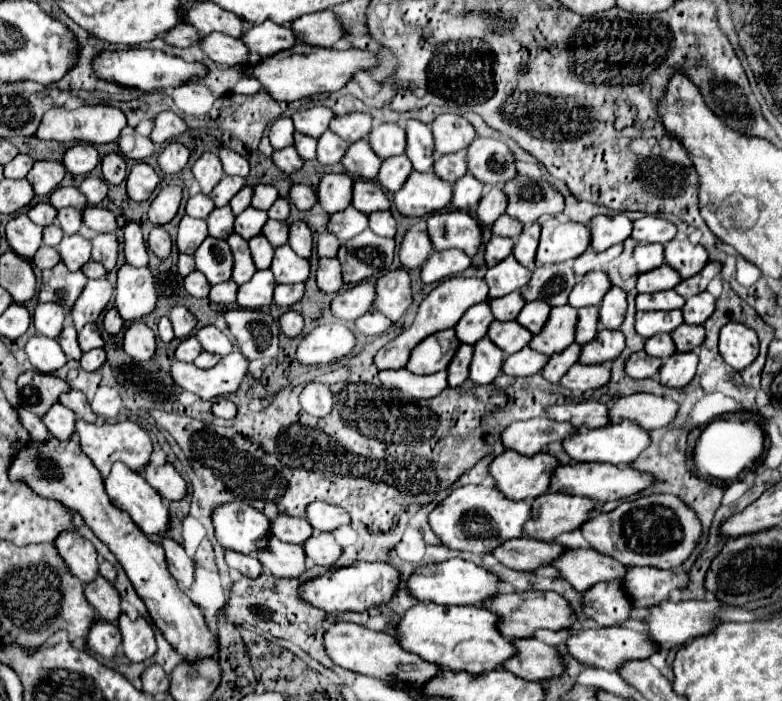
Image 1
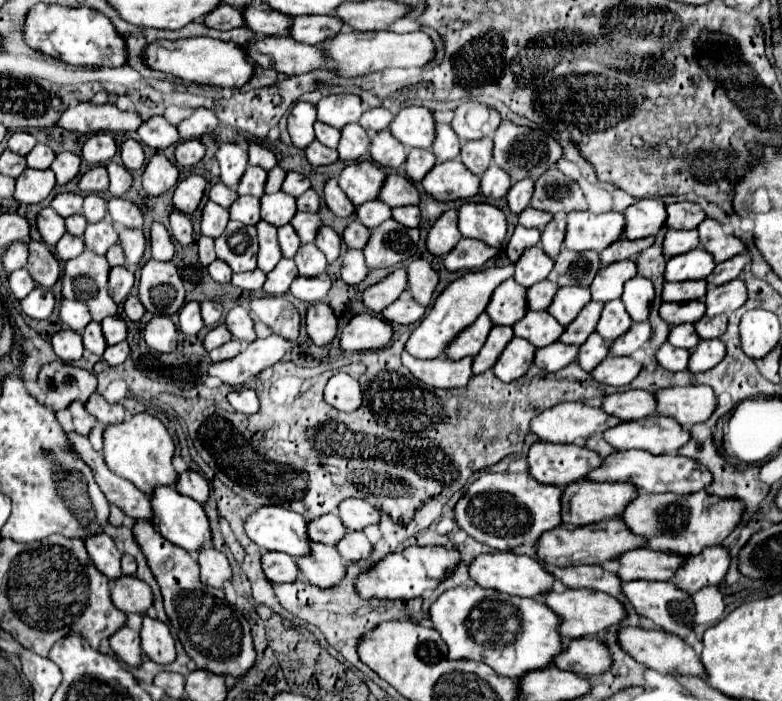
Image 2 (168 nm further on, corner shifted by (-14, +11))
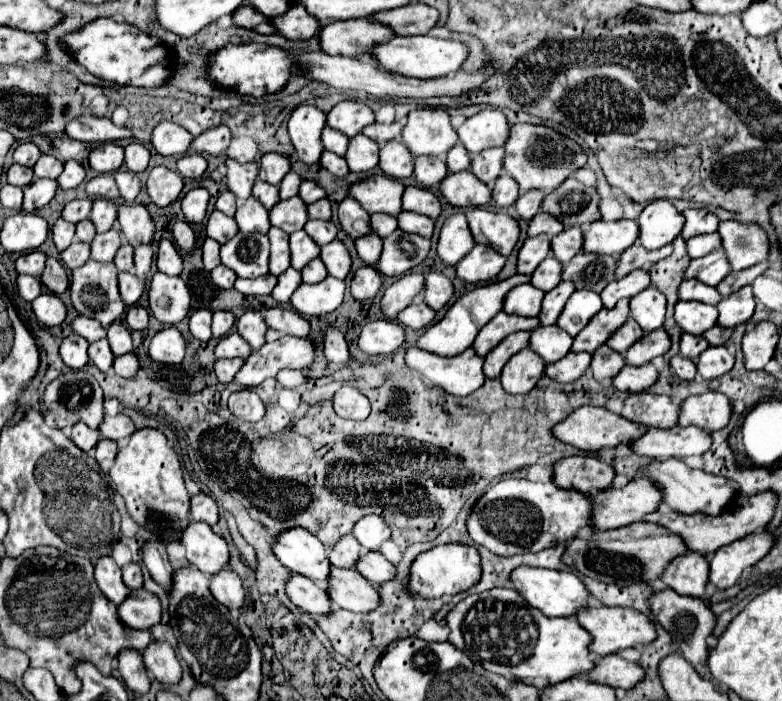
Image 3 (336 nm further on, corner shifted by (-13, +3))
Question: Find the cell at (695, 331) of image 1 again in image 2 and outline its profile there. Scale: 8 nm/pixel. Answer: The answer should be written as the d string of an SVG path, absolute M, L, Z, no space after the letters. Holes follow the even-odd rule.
M724 314L714 316L714 318L702 316L702 320L698 320L694 328L700 338L720 338L726 332L726 324L728 324L728 318Z

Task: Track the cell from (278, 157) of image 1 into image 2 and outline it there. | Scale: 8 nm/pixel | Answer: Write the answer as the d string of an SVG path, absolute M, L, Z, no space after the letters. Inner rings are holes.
M314 140L312 144L308 144L308 148L304 148L306 160L314 166L322 166L322 164L332 164L334 160L338 160L338 152L332 148L326 148L324 144L320 144L318 140Z

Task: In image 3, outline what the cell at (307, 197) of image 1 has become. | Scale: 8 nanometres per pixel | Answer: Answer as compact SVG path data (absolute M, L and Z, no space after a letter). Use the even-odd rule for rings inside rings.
M345 198L339 204L339 222L343 230L355 240L373 232L369 224L369 214L353 198Z

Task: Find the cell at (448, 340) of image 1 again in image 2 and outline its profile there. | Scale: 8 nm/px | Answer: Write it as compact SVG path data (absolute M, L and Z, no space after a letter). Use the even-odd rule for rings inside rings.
M488 314L478 316L478 320L470 326L464 328L444 350L444 356L450 356L450 360L460 360L462 356L476 356L478 350L482 348L488 332L492 328L492 322Z

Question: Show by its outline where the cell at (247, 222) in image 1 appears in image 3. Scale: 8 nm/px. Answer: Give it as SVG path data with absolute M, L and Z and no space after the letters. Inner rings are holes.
M299 196L289 198L289 200L281 200L275 208L269 210L269 220L271 220L271 226L277 226L277 228L285 230L287 234L297 232L309 220L307 204Z

